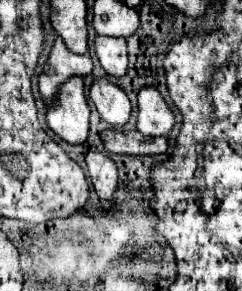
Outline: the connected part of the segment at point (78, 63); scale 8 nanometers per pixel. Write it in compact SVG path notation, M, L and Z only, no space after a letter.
M56 38L50 58L44 64L42 74L38 76L38 86L40 86L40 94L46 102L48 108L52 108L56 102L56 96L60 94L60 88L66 80L70 80L72 76L88 76L92 74L92 60L90 56L76 56L74 52L68 52L66 44Z

